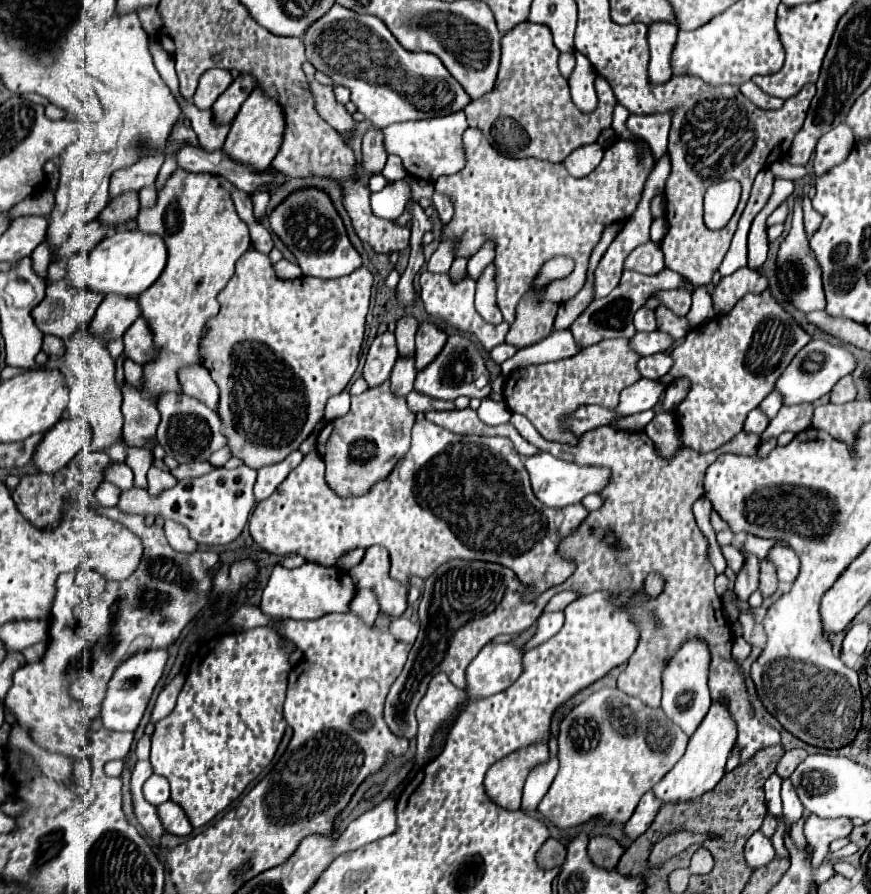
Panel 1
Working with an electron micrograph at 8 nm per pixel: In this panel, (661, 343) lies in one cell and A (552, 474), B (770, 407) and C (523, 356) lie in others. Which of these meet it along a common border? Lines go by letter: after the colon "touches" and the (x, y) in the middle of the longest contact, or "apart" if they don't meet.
A: apart
B: apart
C: apart

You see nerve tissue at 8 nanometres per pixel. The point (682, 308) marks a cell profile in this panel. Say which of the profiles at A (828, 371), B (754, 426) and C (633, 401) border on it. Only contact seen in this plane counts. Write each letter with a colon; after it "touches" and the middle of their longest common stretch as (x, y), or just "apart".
A: apart
B: apart
C: apart

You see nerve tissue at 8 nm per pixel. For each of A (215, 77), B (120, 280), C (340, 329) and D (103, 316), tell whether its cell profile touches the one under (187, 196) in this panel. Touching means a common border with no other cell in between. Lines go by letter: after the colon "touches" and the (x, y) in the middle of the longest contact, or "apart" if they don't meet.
A: apart
B: touches (165, 261)
C: touches (218, 305)
D: touches (138, 306)

